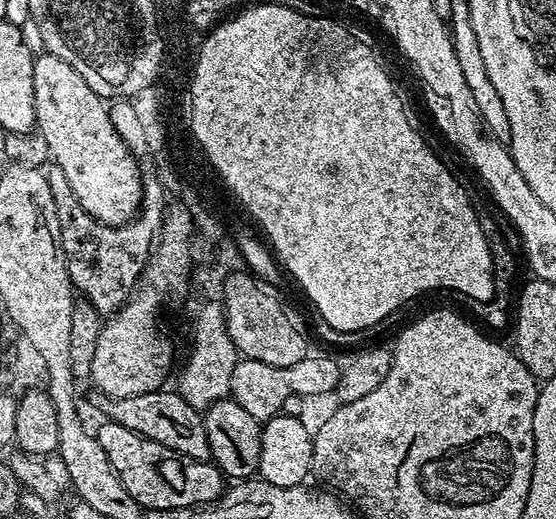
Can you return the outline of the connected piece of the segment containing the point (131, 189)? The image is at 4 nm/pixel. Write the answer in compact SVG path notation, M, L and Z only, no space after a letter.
M46 51L40 52L33 63L33 99L35 100L35 124L37 132L49 143L50 160L61 167L67 180L70 196L93 219L106 225L123 225L132 221L139 212L139 204L143 202L143 182L145 173L139 170L140 158L117 135L111 122L111 110L104 98L97 96L93 87L65 63L65 59L57 59L57 55Z

